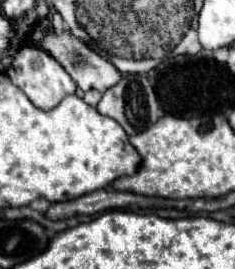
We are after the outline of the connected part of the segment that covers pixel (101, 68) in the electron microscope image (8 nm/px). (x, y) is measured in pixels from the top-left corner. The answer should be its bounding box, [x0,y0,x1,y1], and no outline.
[39,31,121,93]

